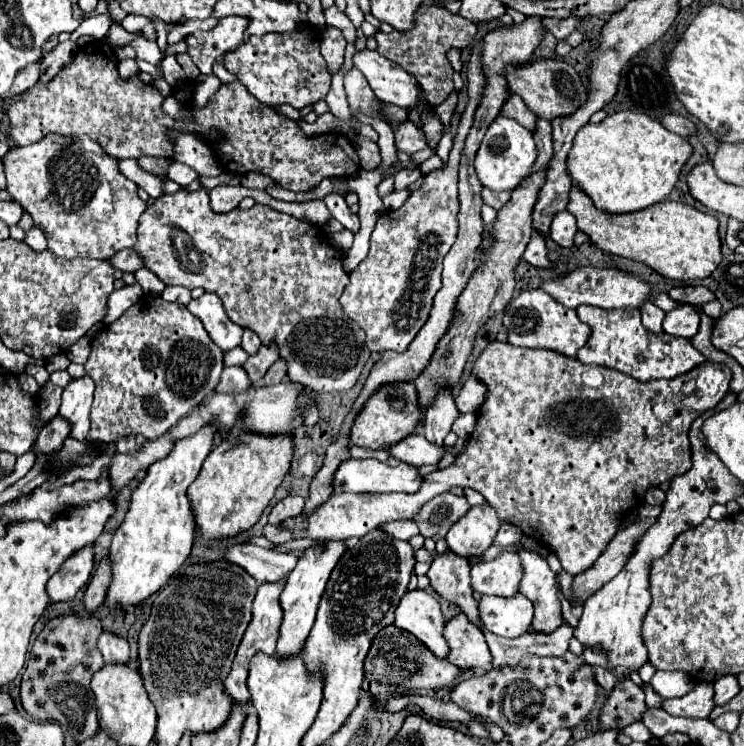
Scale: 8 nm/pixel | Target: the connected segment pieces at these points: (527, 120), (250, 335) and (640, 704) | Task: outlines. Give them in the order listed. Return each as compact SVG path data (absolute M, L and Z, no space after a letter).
M509 91L509 97L507 97L507 101L505 101L503 109L501 109L501 115L511 117L511 119L519 121L523 127L535 131L535 121L537 121L535 113L529 111L529 107L523 103L523 99L519 95L515 95L513 91Z
M245 329L245 333L243 333L243 341L241 341L241 347L243 347L249 355L255 355L255 353L259 351L259 347L261 347L261 339L259 339L259 335L253 333L251 329Z
M625 677L613 687L605 707L601 709L601 729L623 729L629 723L639 721L645 707L647 705L643 689L635 685L631 677Z

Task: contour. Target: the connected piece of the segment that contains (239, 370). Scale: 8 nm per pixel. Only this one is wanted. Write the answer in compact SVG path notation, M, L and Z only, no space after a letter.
M225 367L217 385L219 393L243 393L251 387L251 379L243 367Z

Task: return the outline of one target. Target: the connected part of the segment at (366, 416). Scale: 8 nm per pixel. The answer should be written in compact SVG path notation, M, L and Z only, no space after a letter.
M397 381L387 383L379 387L363 405L363 409L357 413L353 427L351 427L351 443L367 449L385 449L391 443L401 441L403 437L415 433L415 425L419 419L419 403L417 403L417 391L413 381Z

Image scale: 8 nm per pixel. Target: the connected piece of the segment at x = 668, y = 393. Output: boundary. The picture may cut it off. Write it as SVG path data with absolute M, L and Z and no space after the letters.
M501 341L491 343L481 353L473 365L473 375L481 377L481 381L489 387L487 401L477 413L477 427L467 441L465 451L455 459L455 463L423 477L421 489L417 493L339 493L331 495L329 501L319 505L309 515L303 513L303 497L289 495L273 505L269 523L279 523L279 527L293 533L295 539L307 537L341 541L349 537L363 537L369 533L369 529L389 521L413 519L427 501L443 491L449 491L453 485L471 487L487 499L503 523L517 525L527 537L543 543L559 557L567 573L577 575L595 563L595 559L617 533L625 513L637 509L643 503L643 495L649 487L657 487L659 483L665 483L691 467L689 427L699 415L719 403L721 397L717 397L717 393L725 381L725 371L721 365L711 361L705 361L703 365L675 379L641 383L629 375L619 373L617 369L583 365L575 357L561 355L551 349L515 347Z

